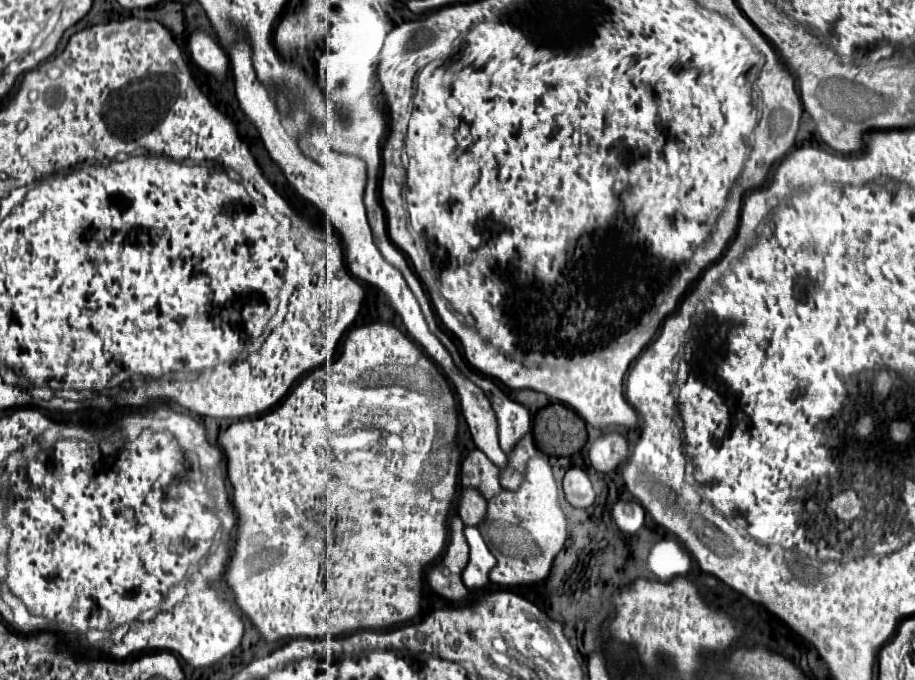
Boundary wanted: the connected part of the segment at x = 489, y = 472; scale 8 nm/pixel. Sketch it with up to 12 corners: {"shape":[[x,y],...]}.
{"shape":[[478,449],[462,461],[462,487],[502,491],[498,467]]}

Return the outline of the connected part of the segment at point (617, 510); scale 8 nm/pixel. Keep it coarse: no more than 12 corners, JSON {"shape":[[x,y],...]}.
{"shape":[[618,501],[612,517],[624,533],[644,525],[644,509],[634,501]]}

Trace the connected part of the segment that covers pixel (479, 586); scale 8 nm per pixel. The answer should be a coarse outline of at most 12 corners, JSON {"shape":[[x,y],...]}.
{"shape":[[476,527],[464,533],[470,561],[462,581],[470,591],[490,585],[488,575],[496,567]]}

